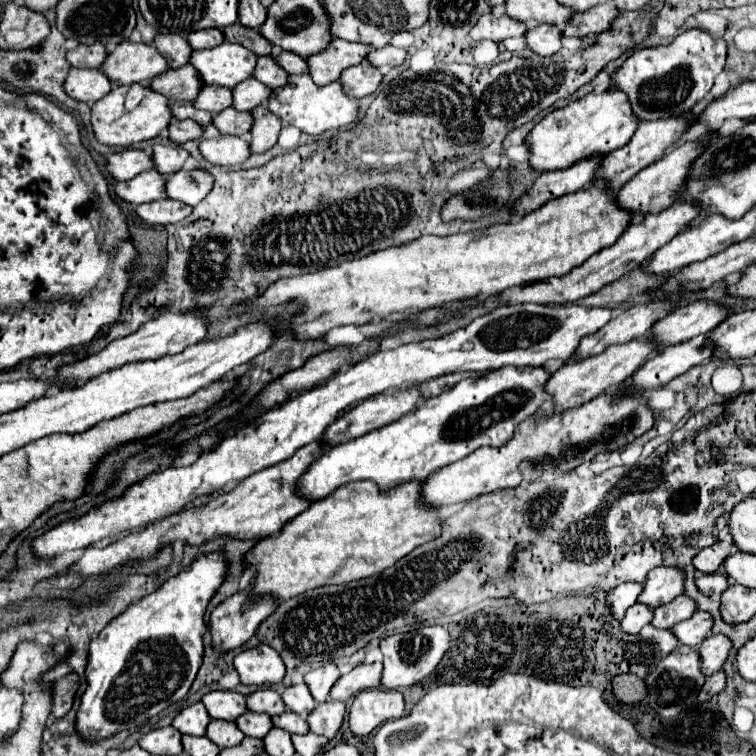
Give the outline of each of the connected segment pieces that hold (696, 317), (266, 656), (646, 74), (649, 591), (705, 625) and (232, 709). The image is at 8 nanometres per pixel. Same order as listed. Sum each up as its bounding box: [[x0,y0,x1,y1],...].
[[650,298,730,350],[234,644,286,686],[612,28,726,120],[636,568,684,608],[672,612,712,648],[202,690,246,722]]

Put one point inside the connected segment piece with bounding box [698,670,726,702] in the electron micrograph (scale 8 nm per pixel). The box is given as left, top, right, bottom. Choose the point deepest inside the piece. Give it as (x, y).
(716, 682)

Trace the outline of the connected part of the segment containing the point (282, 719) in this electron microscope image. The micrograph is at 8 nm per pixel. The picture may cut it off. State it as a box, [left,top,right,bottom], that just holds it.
[272,712,308,734]

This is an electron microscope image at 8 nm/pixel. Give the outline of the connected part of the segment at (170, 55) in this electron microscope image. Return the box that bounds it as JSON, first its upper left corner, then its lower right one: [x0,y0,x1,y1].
[154,34,192,68]

